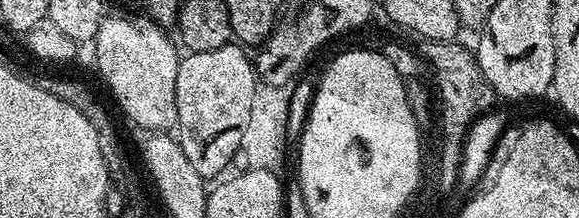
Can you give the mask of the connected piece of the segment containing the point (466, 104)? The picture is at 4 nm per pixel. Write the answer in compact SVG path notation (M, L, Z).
M420 40L419 43L424 47L424 52L428 52L432 60L436 60L436 72L440 72L440 92L444 92L444 128L448 128L448 156L444 156L444 184L456 188L465 136L476 119L497 107L498 97L490 82L486 80L486 75L476 61L476 53L471 47L463 48L460 42L451 40Z

